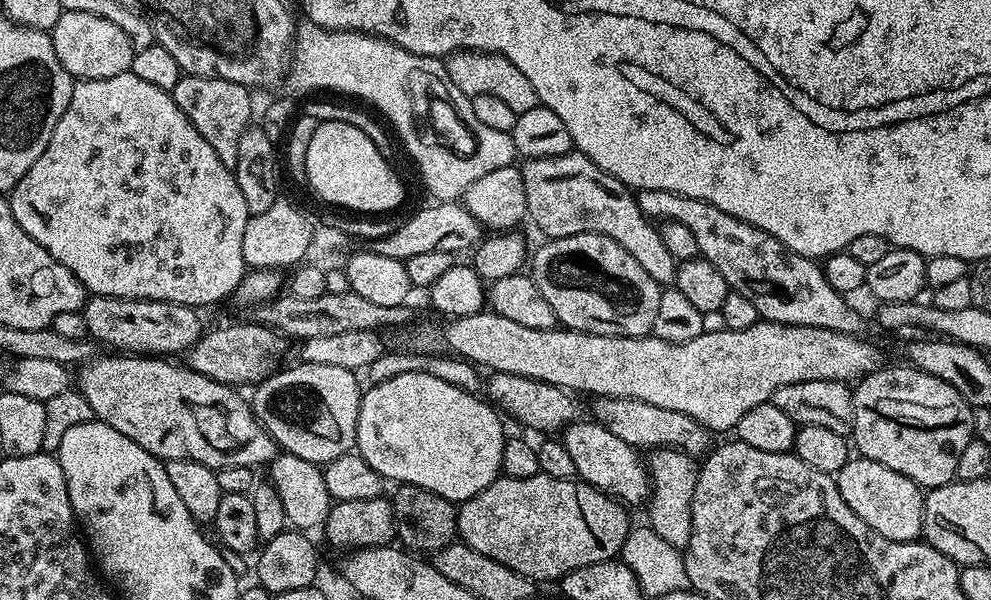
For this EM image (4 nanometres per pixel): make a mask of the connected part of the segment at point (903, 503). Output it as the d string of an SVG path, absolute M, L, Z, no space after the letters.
M850 458L846 466L834 476L838 490L842 494L842 502L870 526L882 538L890 538L894 542L907 540L919 541L924 531L924 497L919 484L910 478L898 474L898 470L890 470L890 466L882 466L882 462Z

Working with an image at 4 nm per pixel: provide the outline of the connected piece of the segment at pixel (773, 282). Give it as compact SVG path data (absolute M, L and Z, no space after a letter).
M666 190L641 191L638 203L644 215L653 222L673 220L686 226L698 242L700 256L721 272L731 291L742 294L742 298L752 303L760 320L790 326L814 326L851 336L859 336L865 331L863 318L848 308L844 301L847 299L826 282L821 265L815 259L789 252L778 238L718 210L718 206L682 194Z

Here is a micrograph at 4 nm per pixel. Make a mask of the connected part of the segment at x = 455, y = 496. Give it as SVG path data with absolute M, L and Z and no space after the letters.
M398 374L361 395L354 448L385 481L422 486L447 500L463 502L486 490L501 475L506 433L500 420L501 413L479 395L464 392L431 374Z

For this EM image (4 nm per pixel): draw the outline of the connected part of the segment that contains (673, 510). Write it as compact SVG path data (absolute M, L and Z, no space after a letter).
M653 448L647 453L646 467L650 481L650 491L646 501L647 527L652 528L654 534L658 534L658 538L662 538L670 546L682 550L690 542L697 461L676 448Z

